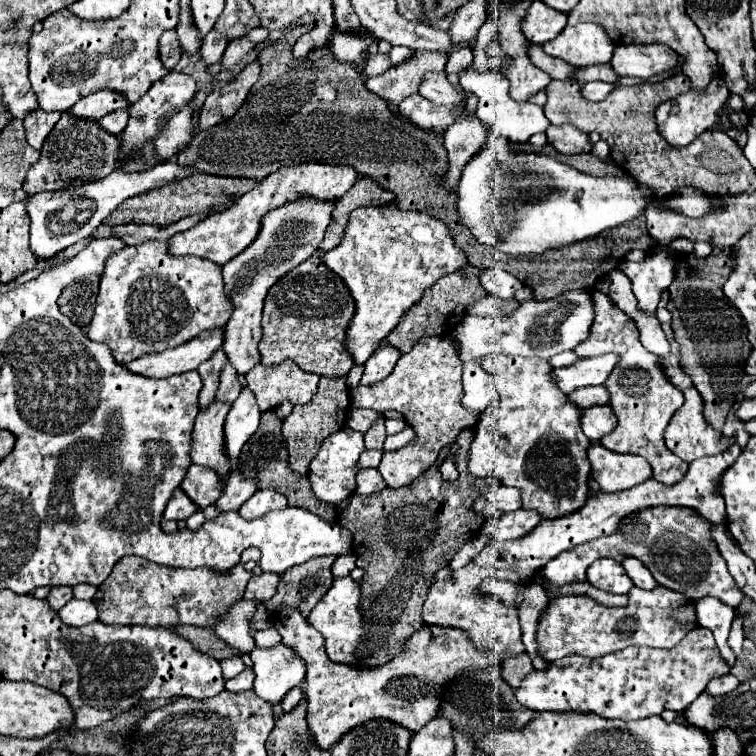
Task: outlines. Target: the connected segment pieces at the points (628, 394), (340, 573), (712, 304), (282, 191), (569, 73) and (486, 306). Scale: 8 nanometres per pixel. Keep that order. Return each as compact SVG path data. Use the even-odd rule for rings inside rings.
M599 290L591 292L591 300L593 300L595 320L593 320L589 338L577 344L573 352L579 358L593 358L609 352L619 356L617 366L611 370L611 374L607 376L603 384L605 390L609 392L609 406L613 414L617 416L617 426L611 434L601 438L601 444L613 452L643 456L651 464L655 480L663 484L675 484L687 474L689 464L669 452L669 448L665 446L663 434L671 416L685 400L683 392L671 384L669 376L665 374L661 366L661 356L655 356L641 346L639 330L637 330L637 324L631 320L631 316L619 310L609 300L609 296Z
M347 554L347 556L339 556L331 568L333 578L343 578L349 576L349 572L355 568L355 554Z
M717 248L707 260L697 260L693 254L677 258L677 278L669 286L667 310L673 314L675 340L681 344L681 366L691 376L695 388L703 396L705 422L721 432L727 412L741 394L741 378L745 374L745 362L753 350L747 340L747 326L739 312L727 304L723 296L723 284L731 272L731 248L723 252ZM695 352L695 354L689 354Z
M303 162L303 164L293 164L293 166L283 166L277 172L269 174L263 178L251 192L243 194L237 204L227 208L227 212L217 212L215 216L205 218L197 226L179 232L167 240L169 244L169 254L171 256L199 256L205 260L211 260L219 266L229 262L233 256L243 252L251 240L255 240L259 232L261 218L277 208L279 204L285 204L287 200L293 200L301 194L311 194L319 200L335 200L341 194L345 194L353 184L355 184L355 168L349 166L331 166L331 164L321 164L321 162Z
M533 46L531 60L533 60L533 64L537 64L537 68L549 72L549 76L553 76L553 80L573 80L575 68L569 66L569 64L565 64L559 58L547 56L539 46Z
M483 296L473 306L467 308L467 314L481 314L481 316L501 316L511 312L515 306L519 306L517 300L499 300L497 296Z

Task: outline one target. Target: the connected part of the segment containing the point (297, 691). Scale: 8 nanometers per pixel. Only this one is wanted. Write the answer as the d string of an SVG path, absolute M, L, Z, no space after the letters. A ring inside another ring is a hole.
M293 688L293 690L287 692L287 696L283 698L283 704L281 704L283 712L291 712L301 700L303 700L303 690L301 690L301 688Z

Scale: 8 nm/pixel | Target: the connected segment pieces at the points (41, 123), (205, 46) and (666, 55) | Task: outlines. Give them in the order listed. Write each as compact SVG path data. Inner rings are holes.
M31 112L31 116L27 116L27 120L23 120L25 124L25 132L27 132L27 142L41 150L47 134L53 130L53 126L57 124L57 120L61 118L59 112Z
M211 30L211 32L203 38L203 42L201 42L203 62L205 62L207 66L217 64L217 62L221 60L221 56L223 56L225 48L227 48L227 40L225 40L221 34L217 34L215 30Z
M637 44L617 46L611 58L611 66L619 76L637 78L641 82L673 70L679 64L679 54L663 44Z

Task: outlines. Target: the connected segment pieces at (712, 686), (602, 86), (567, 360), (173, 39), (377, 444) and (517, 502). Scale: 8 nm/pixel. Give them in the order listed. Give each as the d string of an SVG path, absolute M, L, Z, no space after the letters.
M725 674L725 676L721 676L721 678L715 678L715 680L711 680L711 682L707 684L705 692L707 692L707 694L711 694L711 696L723 696L723 694L727 694L727 692L735 690L737 686L739 686L737 678L735 678L735 676L729 676L729 674Z
M601 80L587 82L587 84L583 84L583 96L587 96L587 100L599 102L599 100L603 100L603 98L613 90L613 88L615 88L615 84L601 82Z
M561 352L561 354L555 354L549 358L549 364L553 364L553 368L559 368L559 366L567 366L567 364L573 364L575 362L575 354L573 352Z
M169 30L169 32L163 32L163 36L159 38L159 54L161 54L161 60L163 64L173 70L181 58L181 44L177 40L177 32L175 30Z
M385 420L375 422L375 426L371 426L371 430L365 434L365 448L381 448L383 440L385 440Z
M495 486L487 492L487 500L497 506L499 512L513 512L521 508L521 496L517 488L509 488L509 486Z

